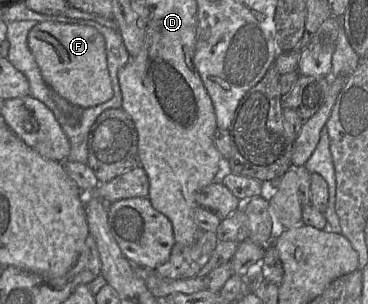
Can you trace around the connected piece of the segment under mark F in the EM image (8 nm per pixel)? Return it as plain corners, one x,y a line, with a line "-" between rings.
38,22
28,34
28,47
47,85
70,103
90,108
114,96
104,37
93,27
59,22

